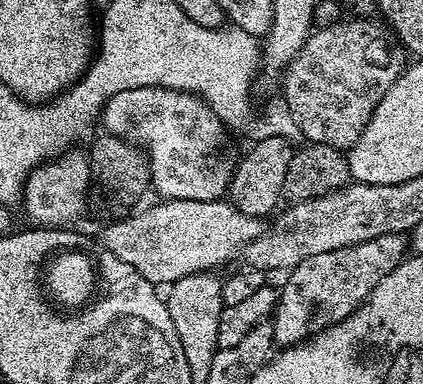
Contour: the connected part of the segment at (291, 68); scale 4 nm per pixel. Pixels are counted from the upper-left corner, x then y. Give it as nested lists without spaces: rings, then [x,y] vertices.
[[[343,18],[334,25],[315,29],[302,50],[282,73],[282,99],[298,126],[300,136],[307,143],[325,144],[341,150],[352,148],[354,142],[362,138],[362,130],[366,130],[366,122],[370,122],[378,102],[382,102],[382,94],[386,94],[386,90],[394,86],[394,82],[406,67],[405,53],[401,45],[383,23],[380,25],[372,20],[356,19],[360,18]]]

